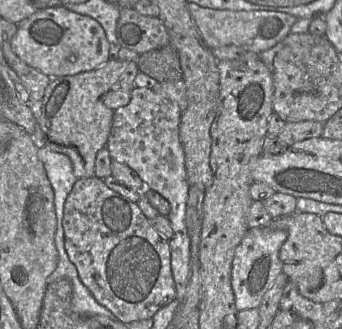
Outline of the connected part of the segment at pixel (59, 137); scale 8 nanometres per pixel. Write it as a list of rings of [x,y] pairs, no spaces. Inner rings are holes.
[[[109,60],[92,70],[67,77],[54,78],[47,86],[40,104],[30,104],[36,118],[36,141],[49,150],[68,156],[77,180],[95,175],[97,153],[106,148],[114,111],[103,103],[103,97],[116,88],[130,61]]]

